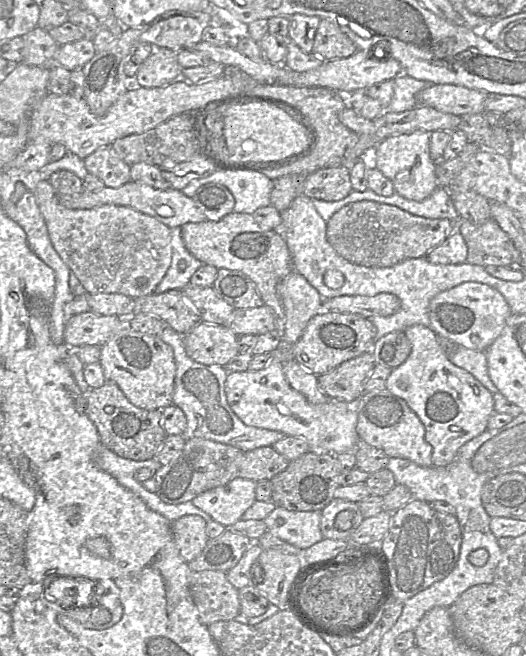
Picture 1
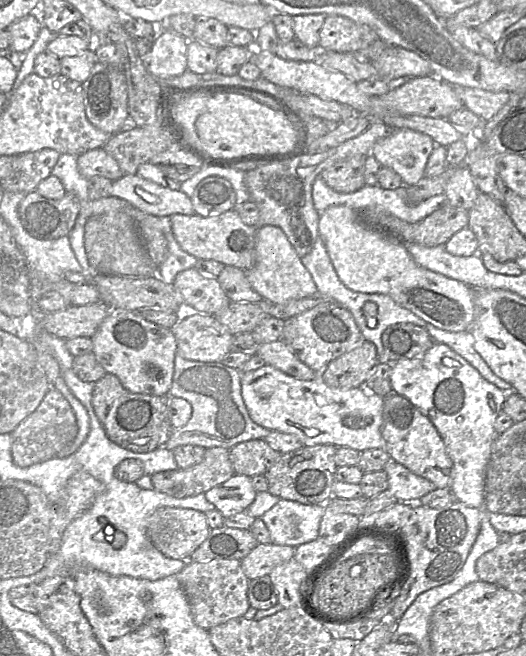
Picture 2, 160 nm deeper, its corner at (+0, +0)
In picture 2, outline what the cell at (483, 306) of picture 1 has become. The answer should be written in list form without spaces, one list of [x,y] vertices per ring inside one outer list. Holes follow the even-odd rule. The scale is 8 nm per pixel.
[[[343,205],[328,207],[320,213],[319,236],[337,275],[349,289],[387,294],[397,304],[439,329],[469,331],[474,318],[474,289],[418,265],[402,240],[367,223],[361,211]]]

